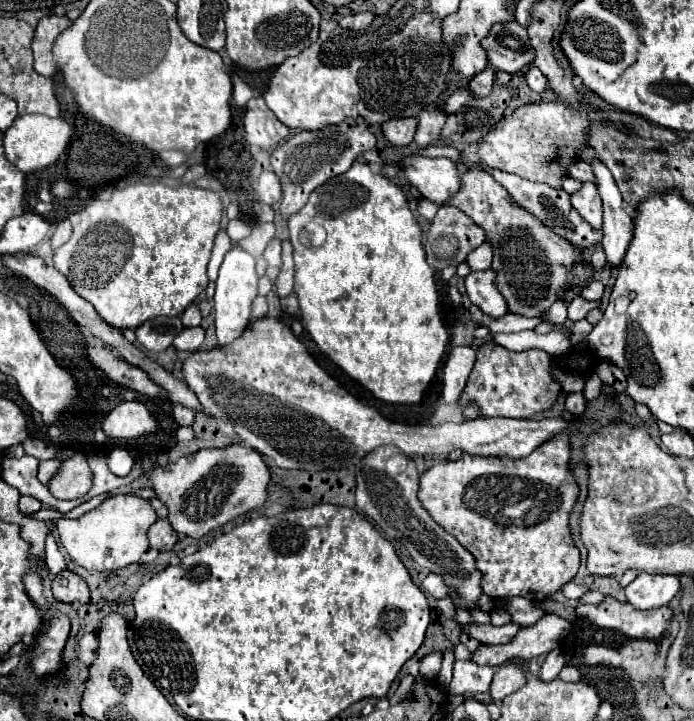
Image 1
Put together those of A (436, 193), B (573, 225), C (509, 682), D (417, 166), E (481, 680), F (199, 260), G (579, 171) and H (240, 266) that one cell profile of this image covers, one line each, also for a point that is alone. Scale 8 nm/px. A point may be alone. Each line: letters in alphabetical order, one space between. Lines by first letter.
A D
B
C
E
F
G
H

